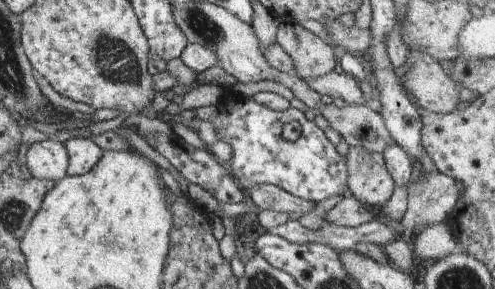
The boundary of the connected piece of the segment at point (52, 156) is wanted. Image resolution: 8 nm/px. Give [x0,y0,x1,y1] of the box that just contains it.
[26,137,69,182]

